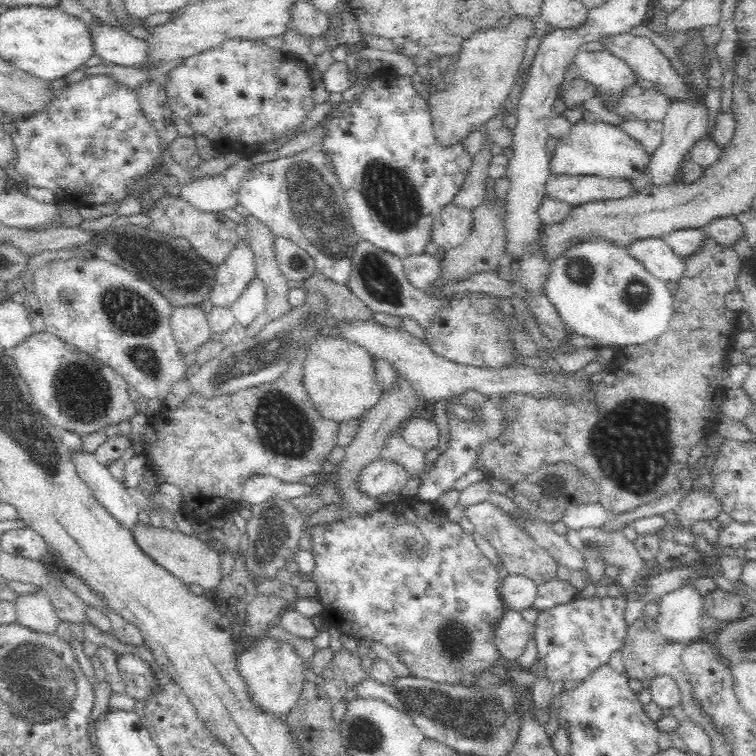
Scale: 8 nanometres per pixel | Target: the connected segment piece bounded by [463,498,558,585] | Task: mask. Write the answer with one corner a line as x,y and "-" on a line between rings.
488,498
484,501
467,505
464,518
474,527
474,532
492,545
498,554
499,565
504,566
509,575
522,575
533,580
537,585
556,577
557,562
544,551
531,536
522,519
495,506

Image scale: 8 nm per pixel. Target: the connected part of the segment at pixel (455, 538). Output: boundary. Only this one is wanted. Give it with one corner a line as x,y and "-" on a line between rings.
401,496
394,503
381,505
366,514
354,515
343,521
334,520
314,526
311,529
313,538
311,553
315,558
315,568
311,577
318,585
318,600
324,607
322,618
342,634
364,640
380,641
406,665
414,677
466,685
477,681
474,672
500,663
500,656
494,645
491,644
487,632
489,625
494,624
500,618
500,614
506,607
497,591
501,580
498,578
497,566
490,563
488,558
482,554
476,545
472,532
464,532
462,527
459,522
454,522
450,518
450,514
436,502
425,502
416,496

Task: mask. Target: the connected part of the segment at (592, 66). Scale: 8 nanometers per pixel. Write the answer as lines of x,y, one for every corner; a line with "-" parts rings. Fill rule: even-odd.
582,46
580,50
576,50
576,56
572,58
565,72
565,79
569,82
576,78
588,82
595,89
595,97
602,100
602,104
608,112
618,112
620,102
623,101
624,94
632,87
638,84
639,74
629,63
616,54
613,54
606,48
598,48
598,50
588,50
586,46

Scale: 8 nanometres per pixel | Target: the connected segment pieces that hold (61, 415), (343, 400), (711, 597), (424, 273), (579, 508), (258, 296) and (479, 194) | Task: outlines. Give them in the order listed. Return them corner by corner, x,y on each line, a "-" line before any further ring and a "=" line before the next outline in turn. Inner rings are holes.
44,330
33,332
8,353
14,359
18,372
27,382
36,410
57,429
73,432
84,438
92,432
103,432
110,426
129,420
138,414
130,399
128,381
118,370
102,359
81,351
72,343
64,342
=
318,334
309,340
304,362
304,386
324,417
338,421
358,418
380,402
383,392
376,380
376,360
365,348
334,335
=
718,586
703,599
703,606
715,618
724,622
740,620
745,616
741,595
732,589
725,591
=
441,252
436,254
424,253
405,258
403,264
410,282
424,289
430,290
438,278
443,274
443,257
=
590,502
586,504
570,504
562,521
568,529
580,529
583,527
600,529
606,521
612,518
612,515
599,502
=
258,277
248,282
247,287
231,304
235,320
247,325
265,309
267,301
266,285
=
480,130
480,134
482,134
482,148
472,155
468,174
454,198
454,202
471,209
484,205
488,183
491,179
488,170
494,158
492,134
489,134
488,130
484,132

